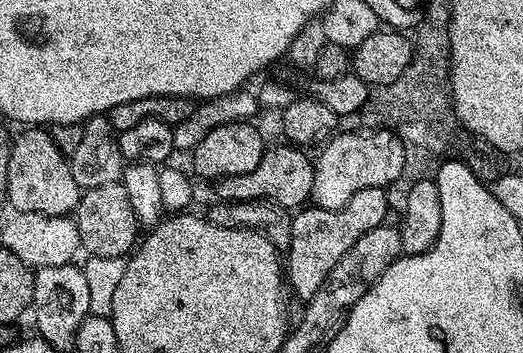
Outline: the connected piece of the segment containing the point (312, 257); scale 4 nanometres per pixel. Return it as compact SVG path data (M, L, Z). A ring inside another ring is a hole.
M382 186L362 188L362 192L350 196L350 200L337 210L321 206L301 209L292 219L290 244L286 247L286 282L291 293L293 290L300 300L312 298L314 292L322 288L322 280L330 276L330 268L334 268L334 264L338 264L338 260L342 260L342 256L346 256L346 252L350 252L370 228L385 225L387 218L384 217L389 214L388 191Z

